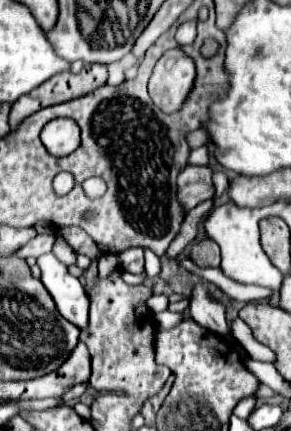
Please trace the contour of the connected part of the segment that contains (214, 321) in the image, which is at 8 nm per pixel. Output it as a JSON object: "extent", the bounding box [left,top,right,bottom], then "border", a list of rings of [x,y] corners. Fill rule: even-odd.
{"extent":[190,285,230,335],"border":[[[202,285],[194,287],[192,299],[190,299],[190,315],[200,327],[214,331],[216,335],[228,335],[230,333],[224,305],[210,299],[210,295],[206,293],[206,289]]]}

